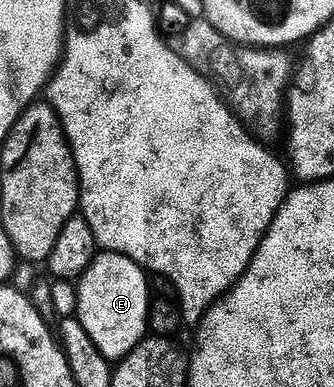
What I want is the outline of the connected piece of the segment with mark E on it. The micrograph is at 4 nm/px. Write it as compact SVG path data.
M107 251L97 252L90 267L78 279L76 317L86 327L90 339L109 363L119 363L149 332L148 306L150 296L149 274L126 255Z

